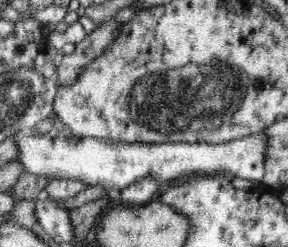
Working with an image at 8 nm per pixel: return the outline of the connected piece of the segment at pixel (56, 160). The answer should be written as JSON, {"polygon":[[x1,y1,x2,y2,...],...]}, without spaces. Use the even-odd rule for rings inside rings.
{"polygon":[[260,132,242,139,234,139,228,143,124,143,113,140,87,139,50,139,46,135,32,137,27,133,16,135,19,146,19,157,16,161,22,163,25,172,32,175,44,176,48,179,70,179,87,183,87,186,103,186,108,191,114,189,124,190,136,181,154,178,157,183,177,181,180,176,189,176,192,173,199,175,214,175,230,173,234,178,247,179,250,181,263,181,265,175,265,158,267,151,266,133]]}

